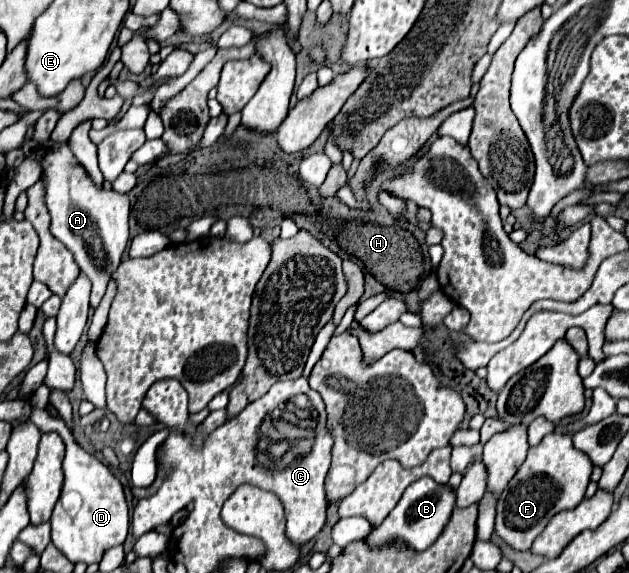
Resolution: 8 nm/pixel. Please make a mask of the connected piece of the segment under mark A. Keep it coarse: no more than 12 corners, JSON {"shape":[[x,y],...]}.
{"shape":[[67,142],[21,150],[41,166],[49,232],[101,302],[129,242],[129,196],[97,188]]}

